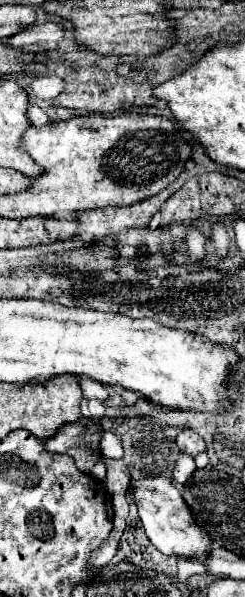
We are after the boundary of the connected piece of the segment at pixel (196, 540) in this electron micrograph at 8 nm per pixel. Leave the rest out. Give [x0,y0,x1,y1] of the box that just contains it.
[128,475,210,561]

